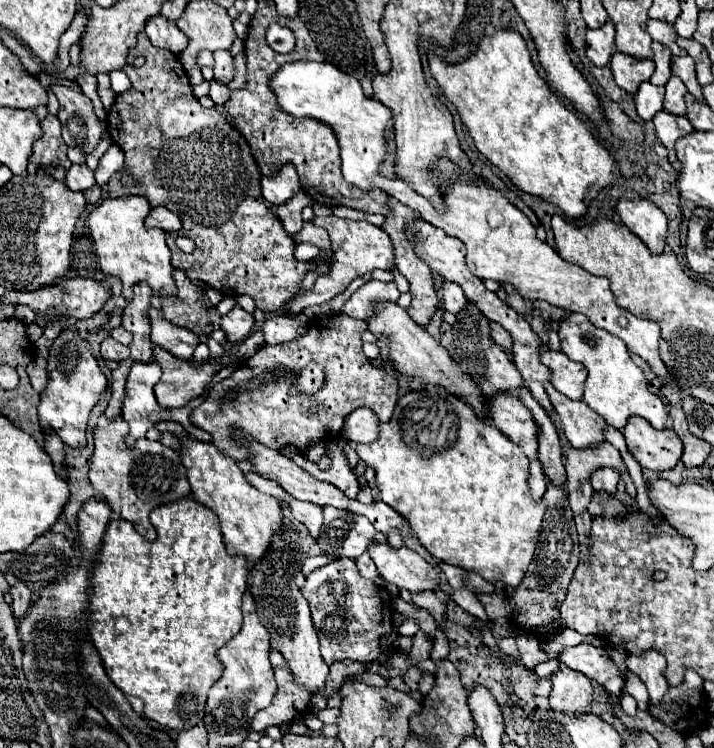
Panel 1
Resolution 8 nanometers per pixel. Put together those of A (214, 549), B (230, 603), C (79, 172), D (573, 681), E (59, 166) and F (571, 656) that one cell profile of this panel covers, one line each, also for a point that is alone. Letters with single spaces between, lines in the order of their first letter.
A B
C
D
E
F

